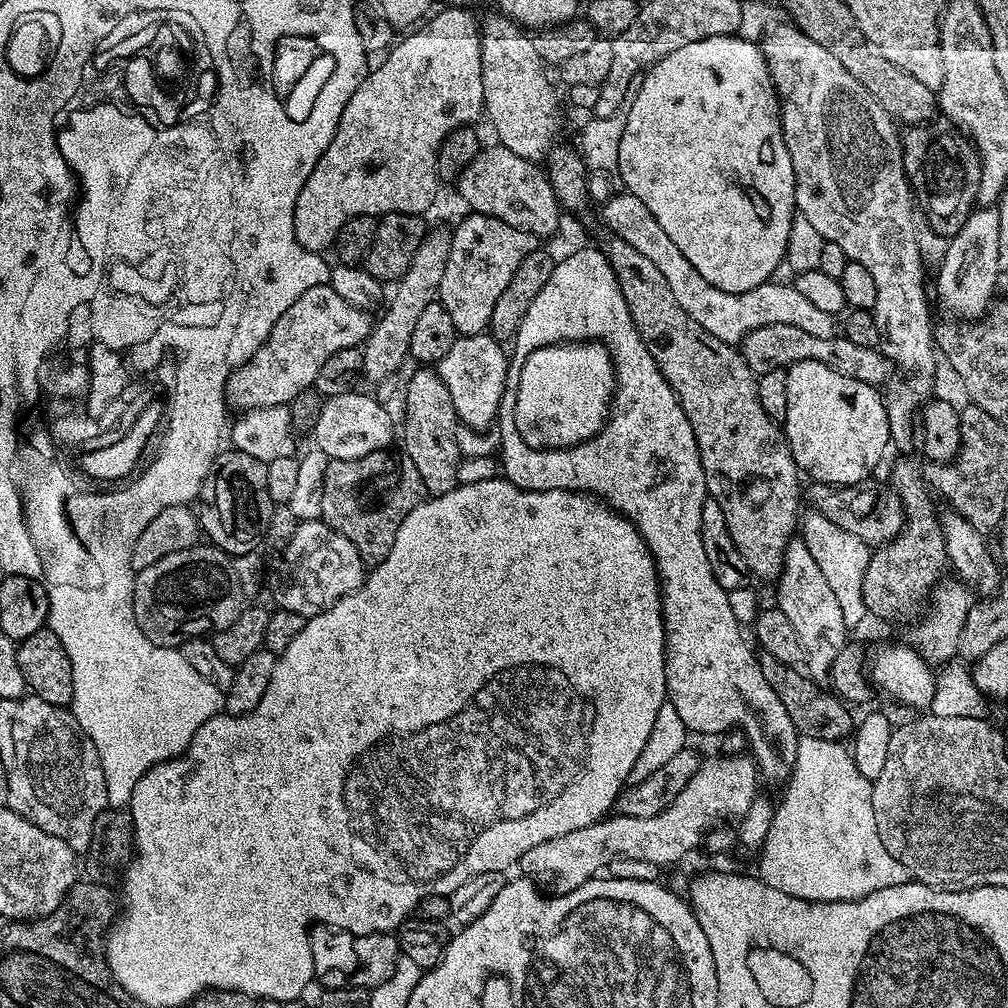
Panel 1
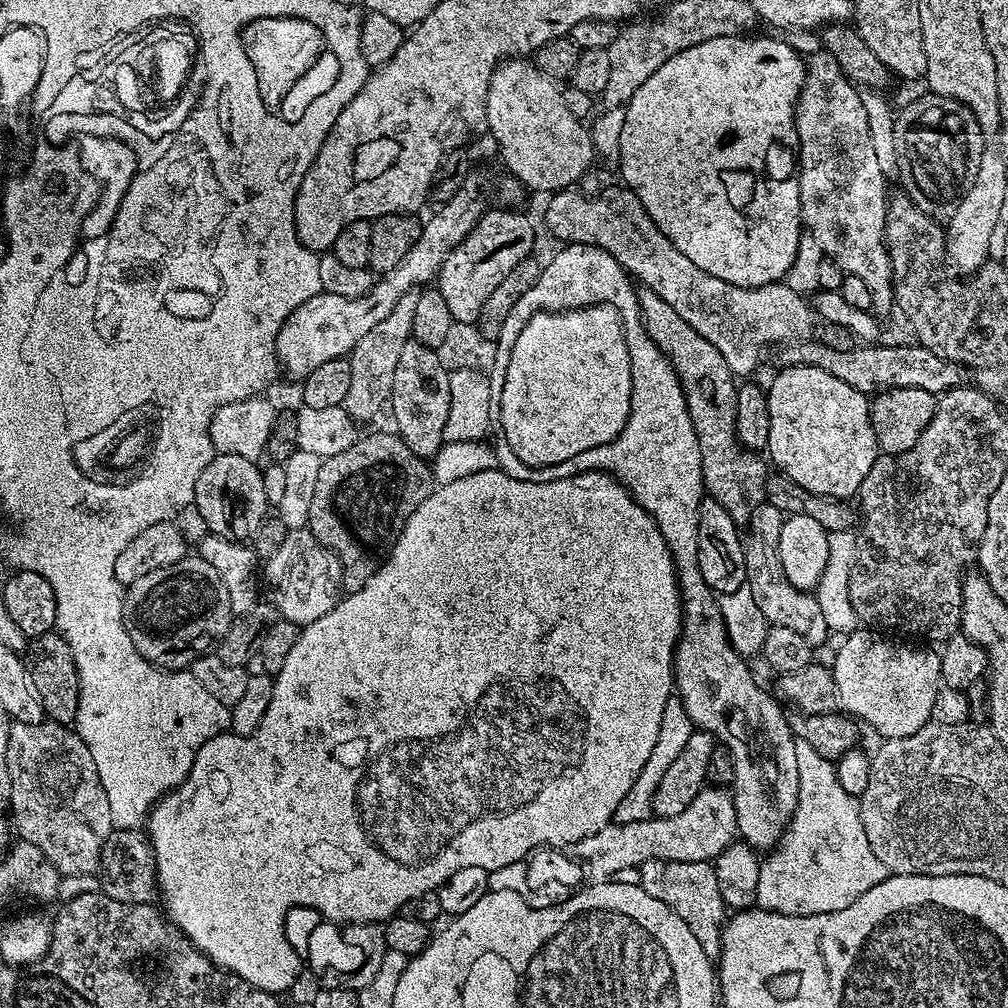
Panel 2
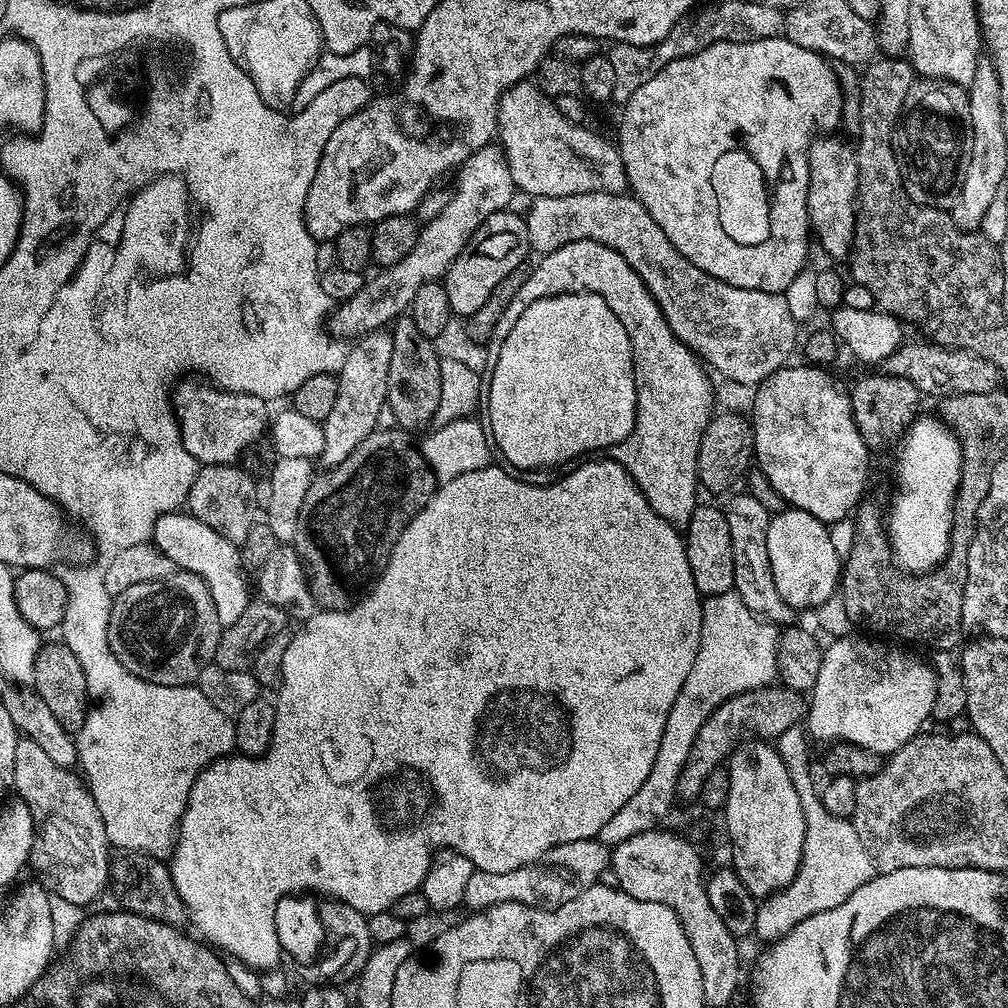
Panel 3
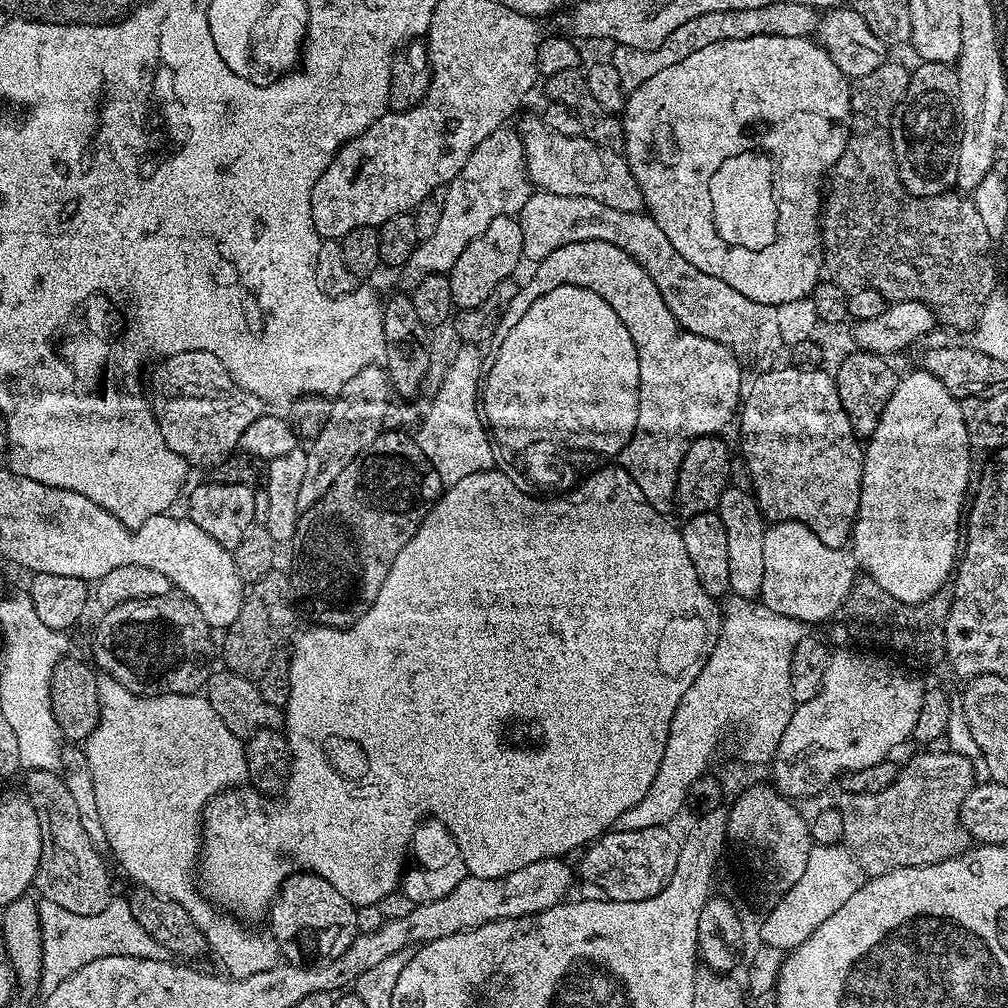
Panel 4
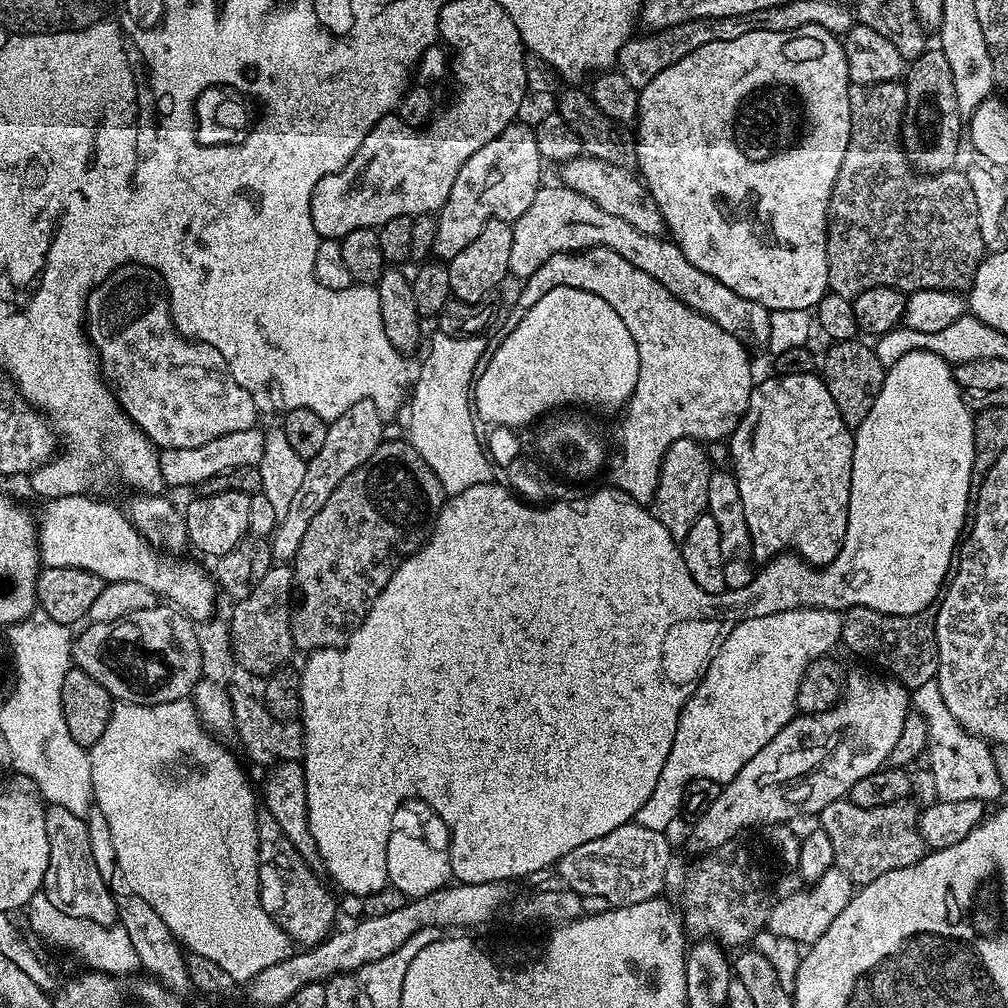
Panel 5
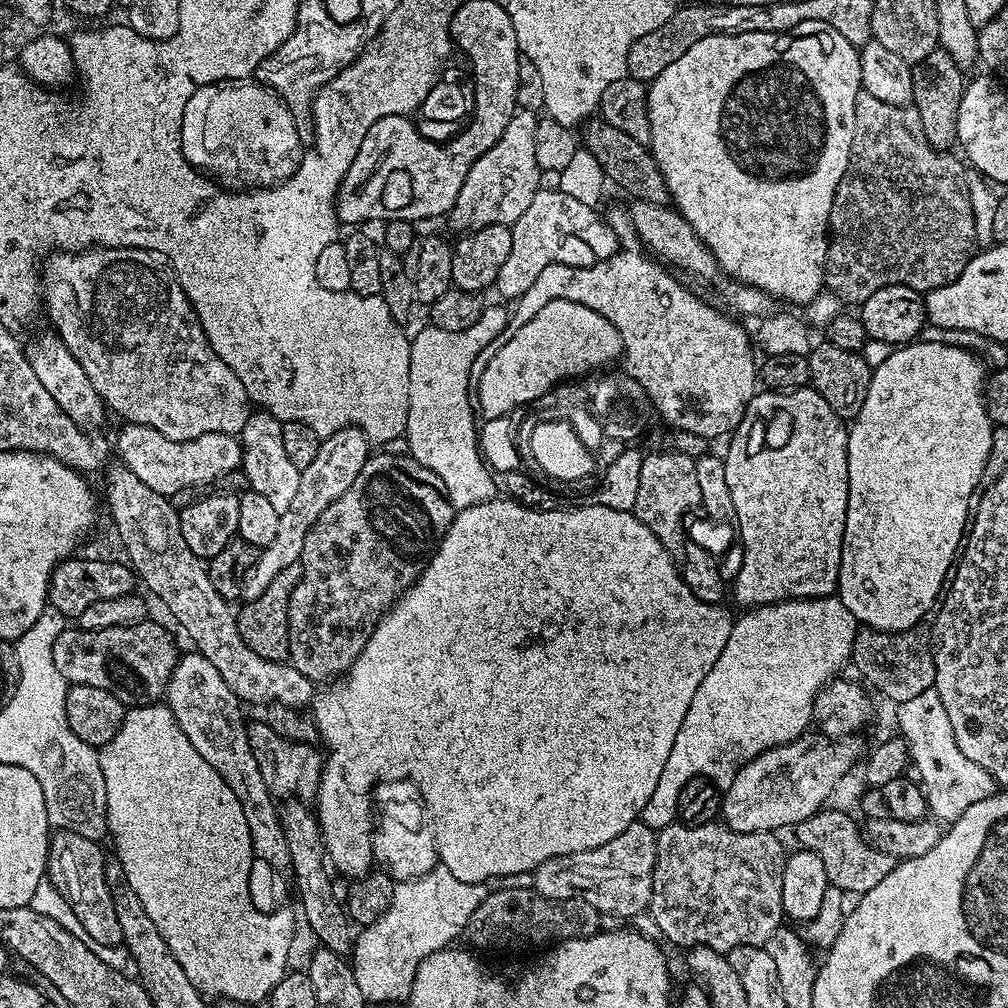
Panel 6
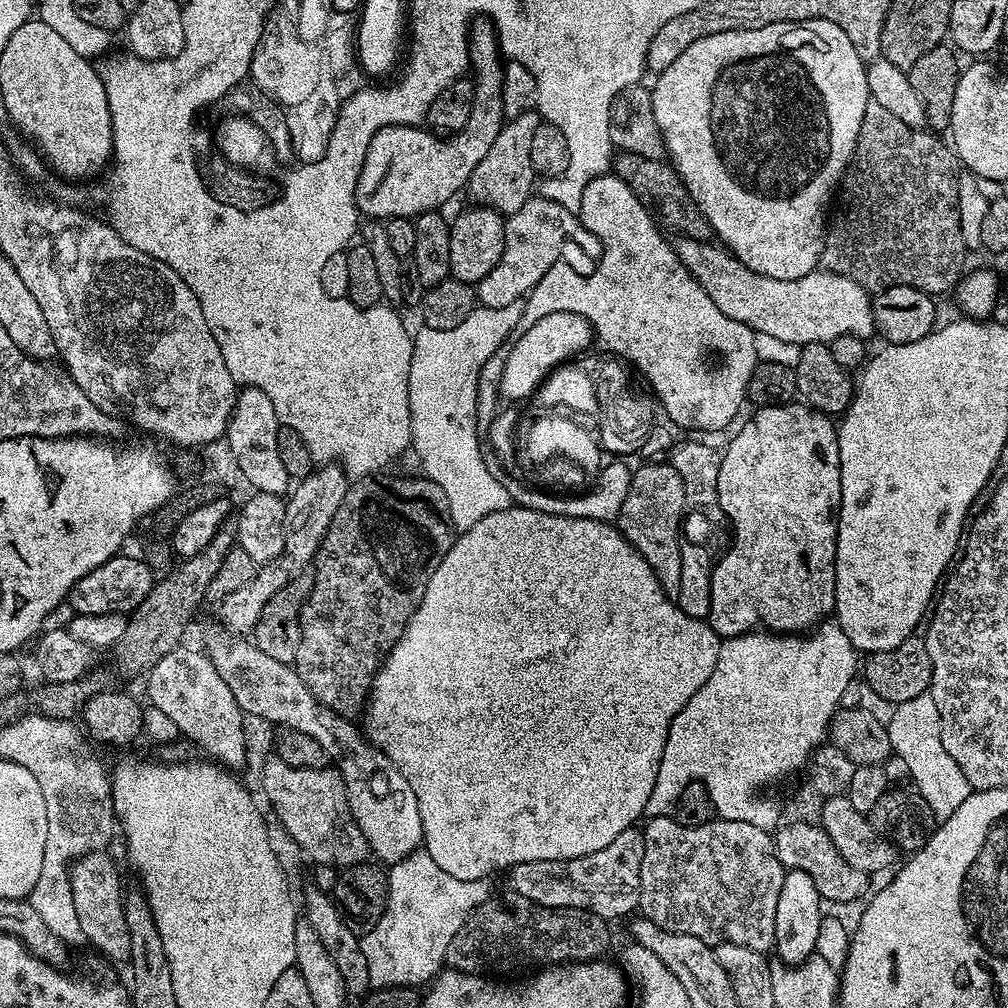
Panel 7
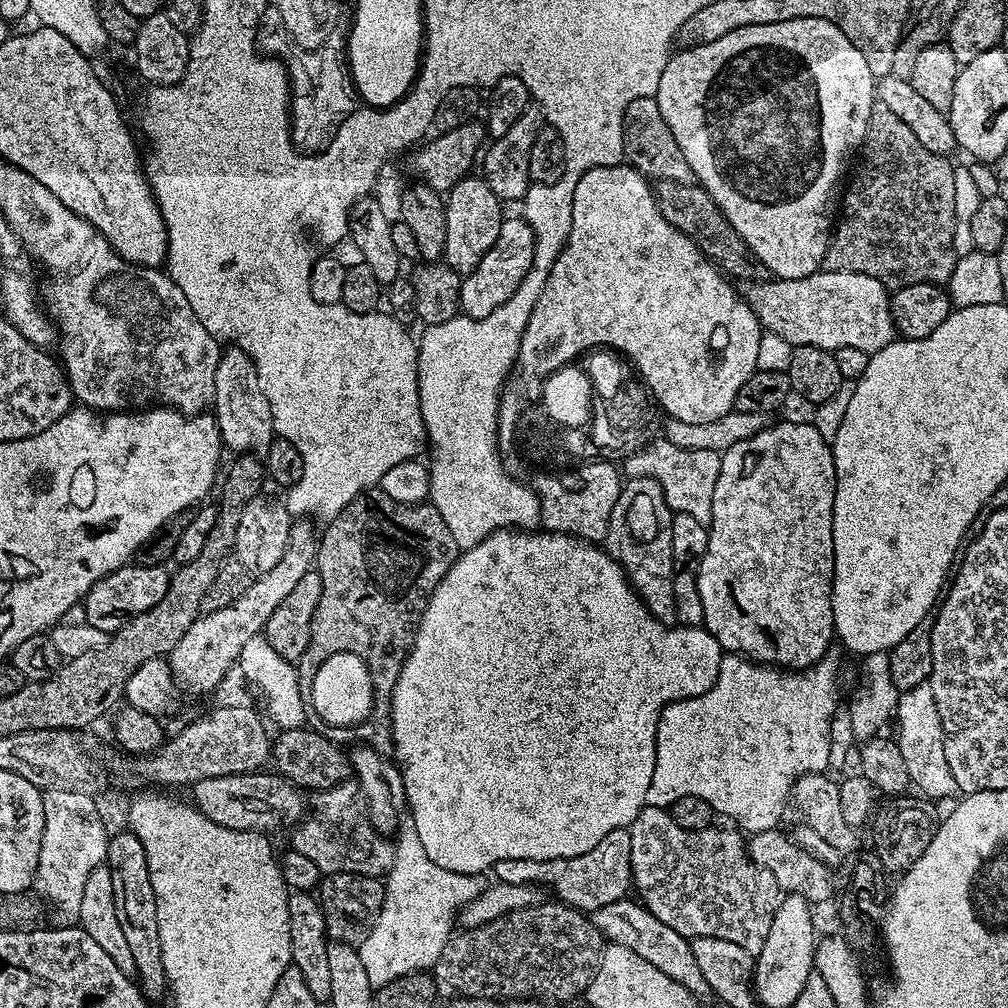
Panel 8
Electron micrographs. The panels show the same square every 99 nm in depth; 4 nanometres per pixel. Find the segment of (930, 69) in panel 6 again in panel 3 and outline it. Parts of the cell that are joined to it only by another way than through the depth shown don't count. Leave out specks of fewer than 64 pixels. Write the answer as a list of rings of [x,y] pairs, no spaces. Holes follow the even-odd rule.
[[[927,78],[917,79],[913,83],[912,89],[906,94],[904,108],[900,111],[900,119],[896,121],[892,134],[892,150],[896,161],[900,164],[900,177],[906,194],[910,194],[914,202],[945,210],[951,210],[955,206],[963,186],[963,171],[971,136],[970,106],[965,85],[955,84],[949,80]]]

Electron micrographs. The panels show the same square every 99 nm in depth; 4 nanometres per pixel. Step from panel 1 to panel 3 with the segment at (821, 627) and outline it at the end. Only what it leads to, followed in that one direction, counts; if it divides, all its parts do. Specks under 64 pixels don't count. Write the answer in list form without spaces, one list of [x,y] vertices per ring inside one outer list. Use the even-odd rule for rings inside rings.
[[[746,490],[737,491],[736,494],[737,496],[724,508],[726,523],[730,526],[730,550],[734,554],[732,587],[754,615],[777,626],[791,625],[794,609],[784,601],[782,594],[778,594],[778,586],[774,586],[770,558],[766,554],[766,534],[770,514],[766,506],[762,506],[762,502],[758,502],[758,498],[754,498]]]

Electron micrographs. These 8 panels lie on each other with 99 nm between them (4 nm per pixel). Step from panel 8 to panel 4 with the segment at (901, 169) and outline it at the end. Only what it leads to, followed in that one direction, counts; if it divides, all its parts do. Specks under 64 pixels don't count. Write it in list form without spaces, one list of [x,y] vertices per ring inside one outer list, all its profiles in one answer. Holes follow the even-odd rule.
[[[888,58],[885,59],[882,66],[878,66],[878,70],[872,71],[871,74],[866,74],[851,85],[850,106],[852,107],[852,118],[848,133],[848,145],[844,148],[844,152],[840,154],[836,165],[832,167],[830,173],[832,193],[829,196],[827,193],[826,199],[822,204],[822,219],[819,231],[824,250],[822,268],[826,273],[827,279],[833,280],[838,287],[843,288],[847,293],[853,292],[855,288],[873,288],[878,290],[878,294],[882,294],[884,299],[889,302],[897,300],[922,302],[926,306],[930,306],[932,315],[945,329],[968,328],[967,330],[972,330],[976,327],[976,319],[982,314],[984,305],[993,299],[992,291],[996,288],[996,256],[992,253],[994,237],[986,231],[982,217],[978,215],[974,202],[967,195],[953,190],[943,192],[937,196],[915,196],[904,189],[904,183],[900,181],[900,175],[896,169],[896,156],[892,153],[892,121],[896,114],[896,107],[900,105],[902,98],[906,94],[911,77],[909,65],[899,64],[898,61]]]

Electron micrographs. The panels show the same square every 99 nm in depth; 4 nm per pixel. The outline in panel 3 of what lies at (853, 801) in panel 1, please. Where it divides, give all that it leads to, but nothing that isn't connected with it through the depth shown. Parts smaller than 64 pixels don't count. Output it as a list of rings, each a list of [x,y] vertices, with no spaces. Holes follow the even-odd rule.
[[[795,727],[782,733],[774,744],[798,790],[798,798],[806,818],[806,838],[802,842],[802,862],[798,866],[798,874],[794,874],[794,878],[780,892],[771,893],[761,908],[759,905],[755,909],[754,932],[755,935],[760,935],[764,942],[781,940],[786,934],[790,934],[790,930],[794,930],[794,926],[798,926],[798,922],[814,914],[822,914],[822,910],[834,910],[834,906],[842,906],[842,902],[846,902],[846,898],[850,898],[850,894],[854,894],[858,886],[866,886],[866,882],[870,882],[874,875],[870,854],[866,846],[862,846],[862,838],[858,838],[851,819],[828,812],[823,799],[818,795],[818,788],[812,785],[812,772],[808,769],[808,752],[804,749],[804,740],[806,741],[805,733],[799,727]]]

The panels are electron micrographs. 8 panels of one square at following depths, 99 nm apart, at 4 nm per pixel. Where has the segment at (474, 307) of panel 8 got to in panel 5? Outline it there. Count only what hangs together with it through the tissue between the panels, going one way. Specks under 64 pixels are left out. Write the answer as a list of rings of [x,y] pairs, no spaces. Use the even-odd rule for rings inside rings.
[[[541,186],[538,194],[534,194],[534,202],[530,202],[526,214],[522,214],[512,224],[514,242],[510,246],[509,273],[517,276],[520,282],[535,274],[538,266],[555,256],[557,252],[591,250],[597,246],[618,253],[626,262],[646,270],[650,278],[662,282],[678,302],[690,306],[698,314],[710,318],[726,334],[734,334],[734,338],[744,341],[745,345],[760,343],[767,345],[770,338],[770,313],[758,302],[750,302],[750,298],[742,298],[730,290],[730,286],[722,286],[718,278],[710,278],[710,274],[702,274],[694,262],[682,254],[682,250],[671,239],[664,236],[642,234],[630,222],[623,218],[614,218],[614,214],[606,214],[602,206],[590,202],[582,194],[563,186],[548,188]]]

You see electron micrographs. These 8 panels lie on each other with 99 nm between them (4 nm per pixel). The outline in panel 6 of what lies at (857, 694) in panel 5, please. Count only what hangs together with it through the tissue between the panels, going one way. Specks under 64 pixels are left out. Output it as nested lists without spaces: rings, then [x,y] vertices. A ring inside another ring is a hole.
[[[805,734],[799,736],[796,740],[792,740],[788,744],[780,744],[776,748],[767,748],[762,754],[758,754],[754,759],[751,760],[746,766],[742,766],[738,770],[738,774],[730,782],[730,786],[723,789],[722,799],[720,802],[719,815],[722,817],[722,823],[732,831],[738,832],[770,832],[779,833],[779,828],[791,829],[793,826],[800,824],[804,820],[808,820],[815,814],[815,812],[821,811],[829,803],[828,795],[835,790],[840,784],[840,779],[847,774],[852,768],[852,763],[860,756],[860,744],[856,741],[856,738],[836,738],[833,739],[831,736],[825,736],[823,734]]]

